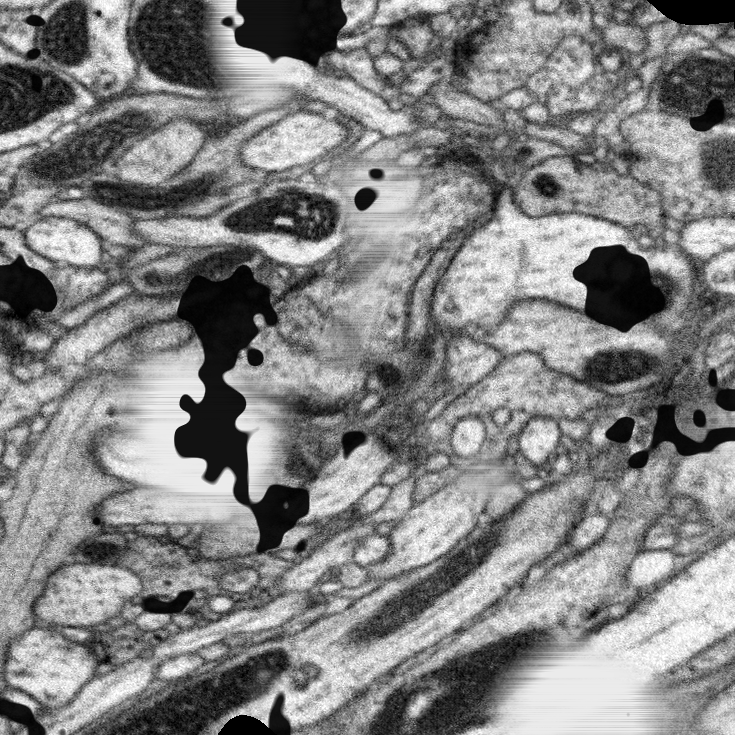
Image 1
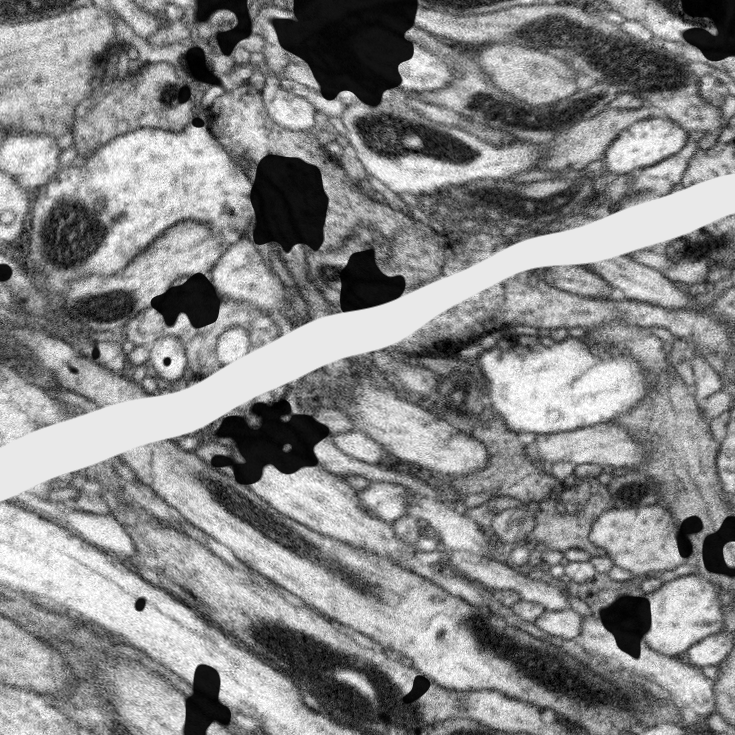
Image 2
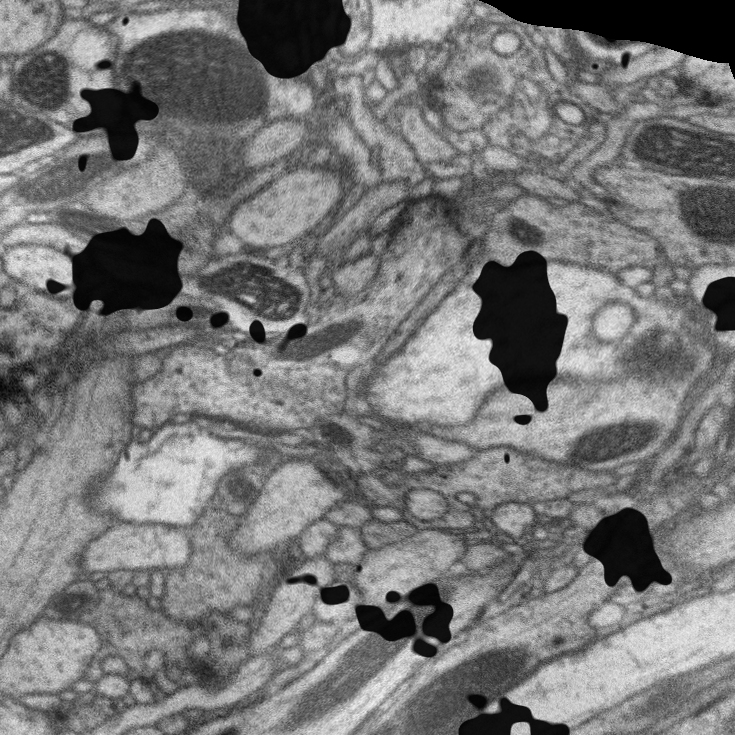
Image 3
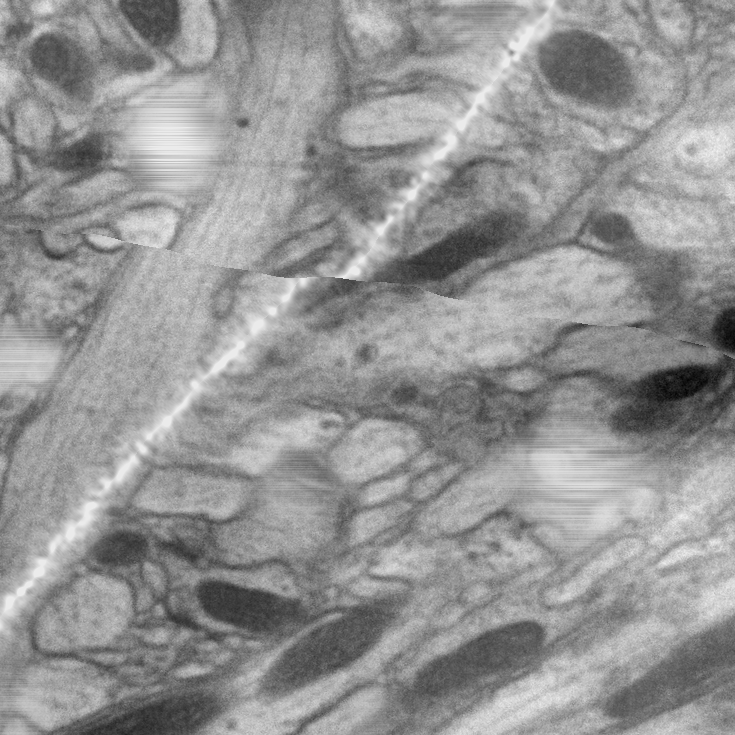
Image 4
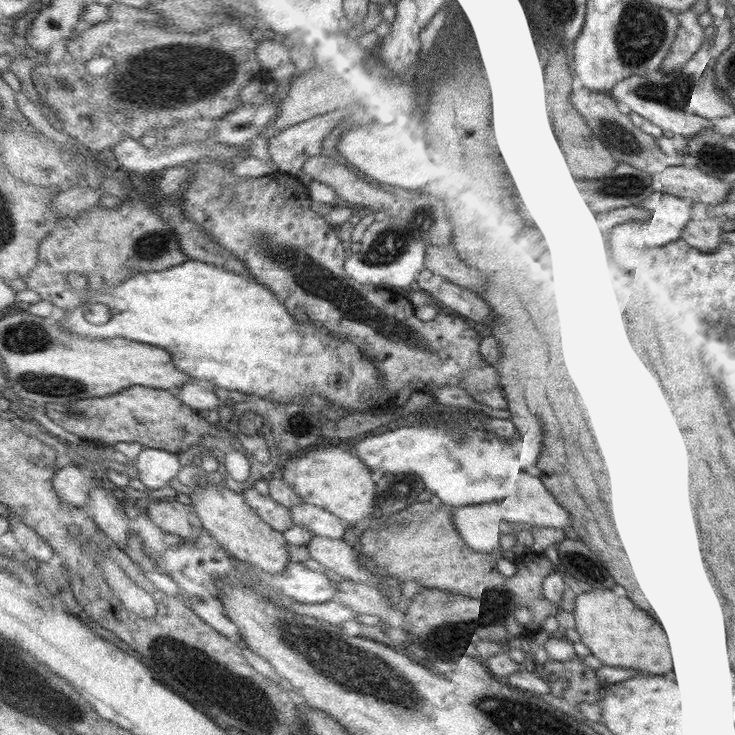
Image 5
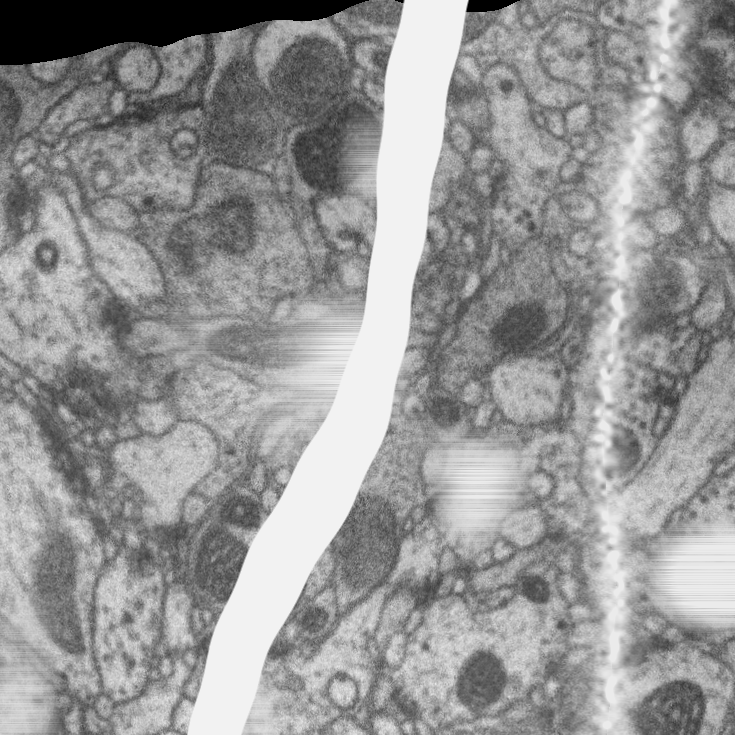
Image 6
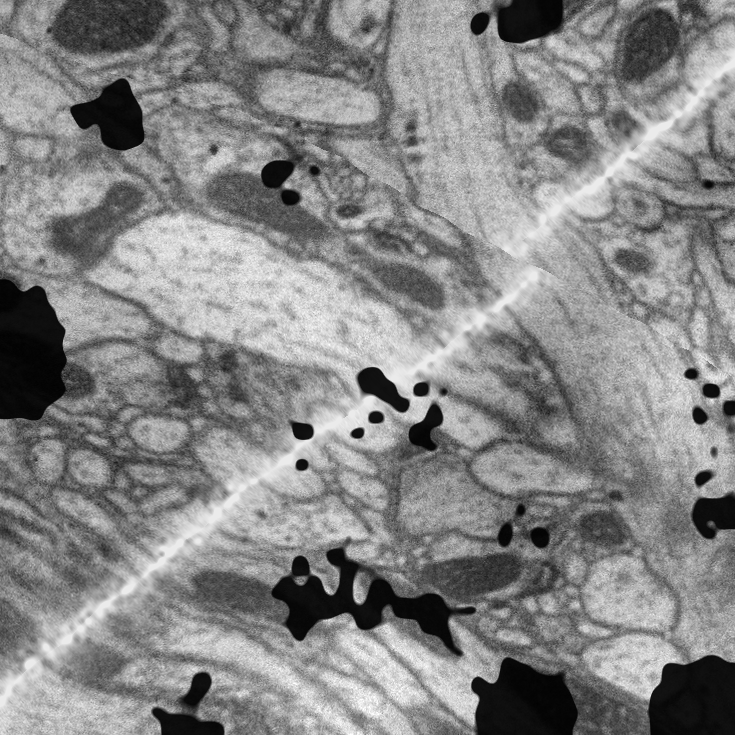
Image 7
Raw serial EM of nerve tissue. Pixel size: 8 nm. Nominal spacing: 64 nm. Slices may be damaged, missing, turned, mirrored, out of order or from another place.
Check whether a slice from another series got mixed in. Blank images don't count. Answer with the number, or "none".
6

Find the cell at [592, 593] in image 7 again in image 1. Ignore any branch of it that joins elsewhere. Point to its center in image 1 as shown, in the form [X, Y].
[84, 593]

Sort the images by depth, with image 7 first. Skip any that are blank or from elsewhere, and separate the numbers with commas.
7, 4, 5, 3, 1, 2

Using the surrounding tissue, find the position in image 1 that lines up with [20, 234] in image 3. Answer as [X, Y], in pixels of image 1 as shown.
[48, 209]

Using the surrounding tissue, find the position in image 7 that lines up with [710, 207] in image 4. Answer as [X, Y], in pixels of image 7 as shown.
[26, 170]

